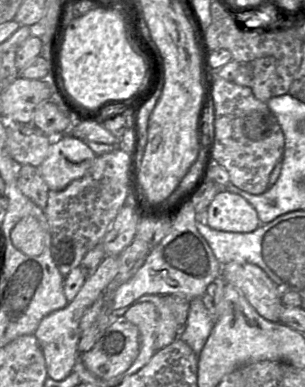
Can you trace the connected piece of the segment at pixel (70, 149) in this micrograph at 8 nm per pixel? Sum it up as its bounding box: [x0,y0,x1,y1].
[38,134,97,191]

